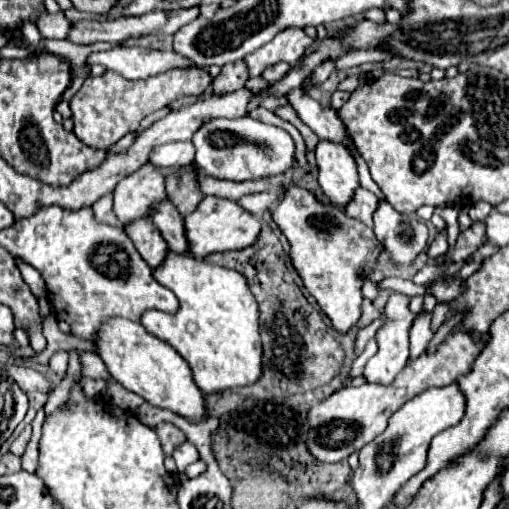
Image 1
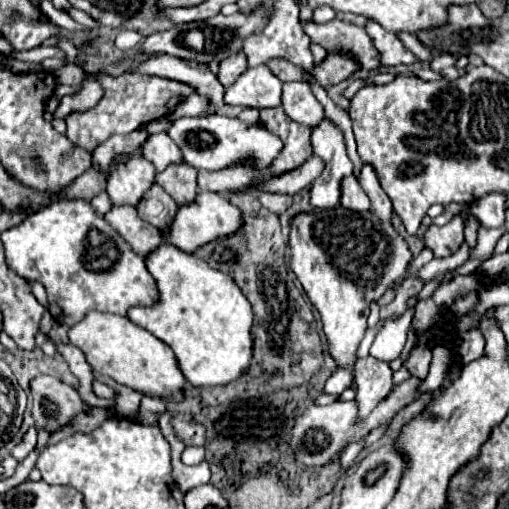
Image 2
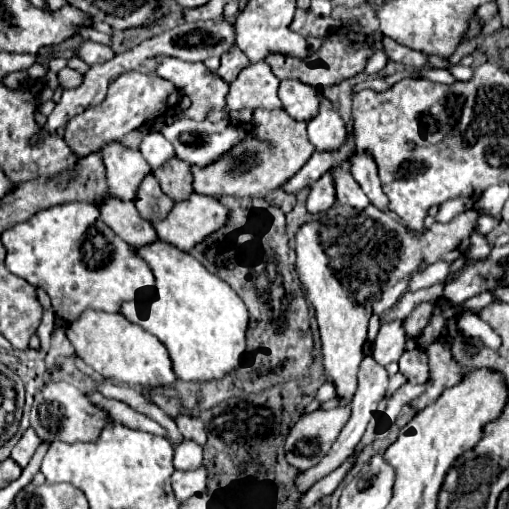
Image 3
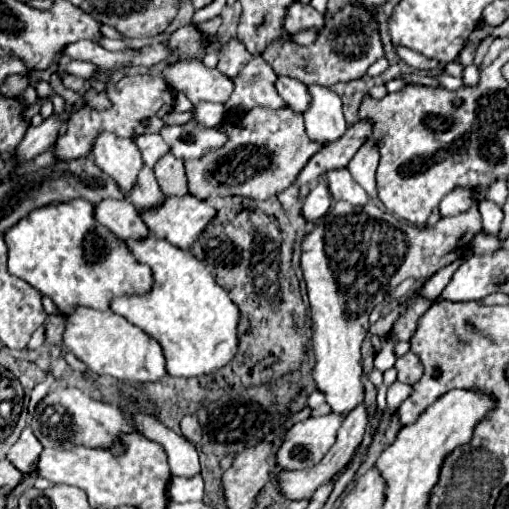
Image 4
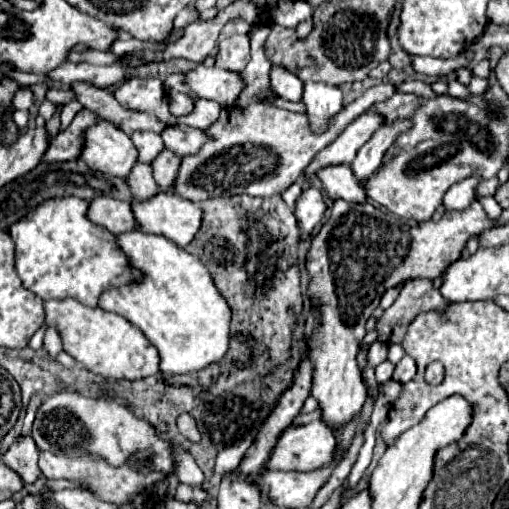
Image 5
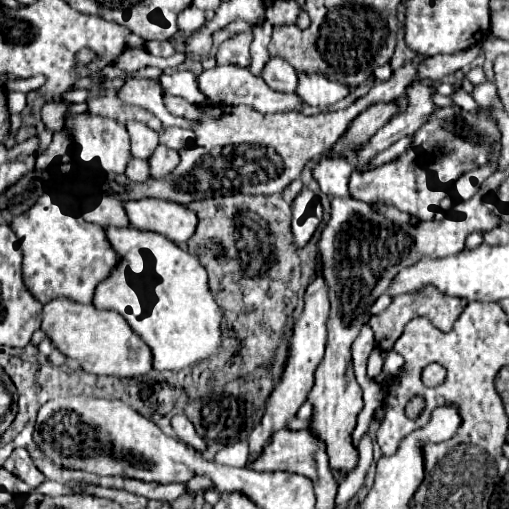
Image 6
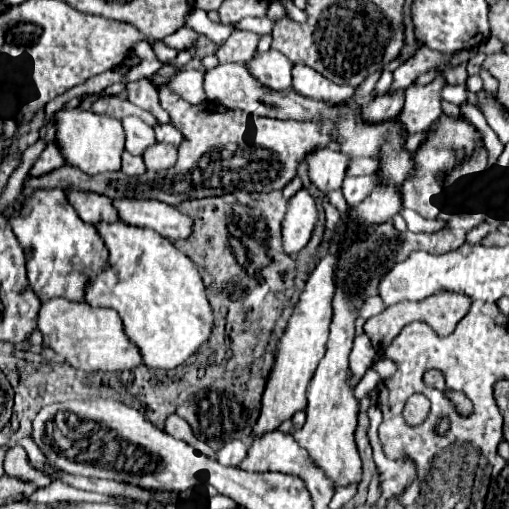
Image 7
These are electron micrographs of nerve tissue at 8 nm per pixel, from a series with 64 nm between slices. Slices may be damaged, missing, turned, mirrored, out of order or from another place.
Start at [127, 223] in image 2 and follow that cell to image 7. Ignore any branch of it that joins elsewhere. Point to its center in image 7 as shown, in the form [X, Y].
[92, 208]

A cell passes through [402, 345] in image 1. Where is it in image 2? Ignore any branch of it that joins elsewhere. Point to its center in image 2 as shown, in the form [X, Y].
[374, 378]

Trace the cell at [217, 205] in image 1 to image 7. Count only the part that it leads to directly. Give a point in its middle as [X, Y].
[168, 221]

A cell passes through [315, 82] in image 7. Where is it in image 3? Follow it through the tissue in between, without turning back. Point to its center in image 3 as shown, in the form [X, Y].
[327, 131]

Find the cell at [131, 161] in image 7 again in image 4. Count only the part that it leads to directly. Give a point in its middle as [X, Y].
[146, 195]

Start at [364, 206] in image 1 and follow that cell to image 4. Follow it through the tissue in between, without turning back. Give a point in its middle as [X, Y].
[340, 184]

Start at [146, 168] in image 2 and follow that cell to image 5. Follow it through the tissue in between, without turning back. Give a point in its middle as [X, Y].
[106, 148]

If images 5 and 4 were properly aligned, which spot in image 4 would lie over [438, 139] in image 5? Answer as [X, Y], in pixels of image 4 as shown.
[438, 139]

